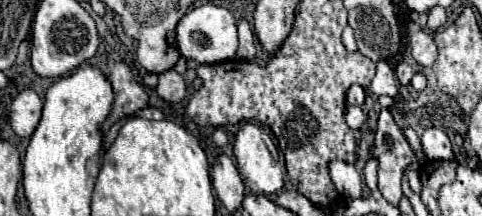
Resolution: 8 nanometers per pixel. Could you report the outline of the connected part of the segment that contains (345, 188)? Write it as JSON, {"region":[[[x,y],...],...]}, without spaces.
{"region":[[[342,161],[330,163],[330,177],[342,197],[346,197],[346,199],[362,197],[362,179],[354,165],[348,165]]]}

